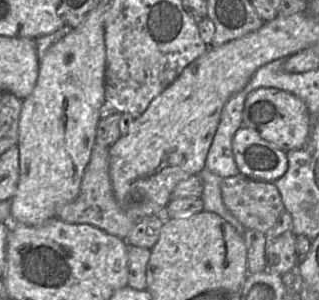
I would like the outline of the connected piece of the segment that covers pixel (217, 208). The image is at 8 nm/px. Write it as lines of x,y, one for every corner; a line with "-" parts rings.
204,168
199,173
199,177
203,184
203,191
200,196
203,202
203,211
209,211
219,215
238,232
240,232
242,228
245,228
224,205
220,186
222,178
207,168

